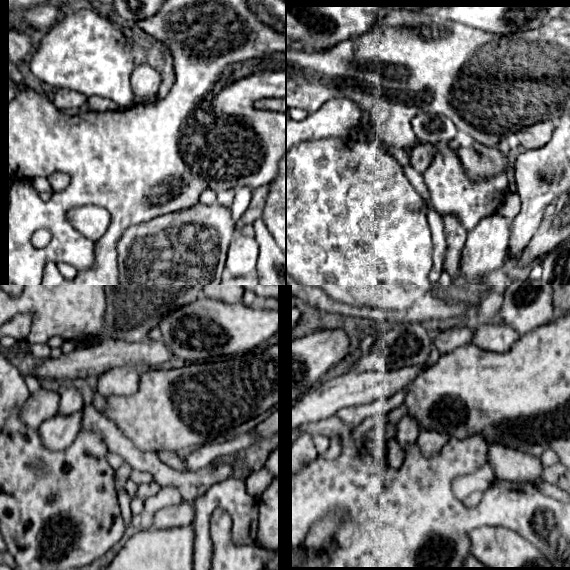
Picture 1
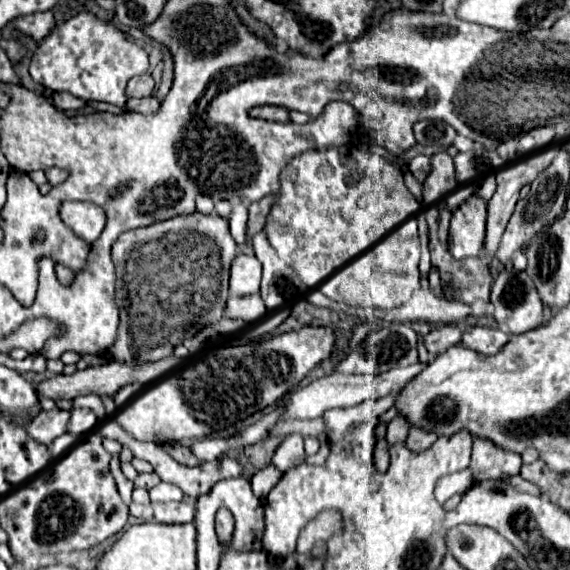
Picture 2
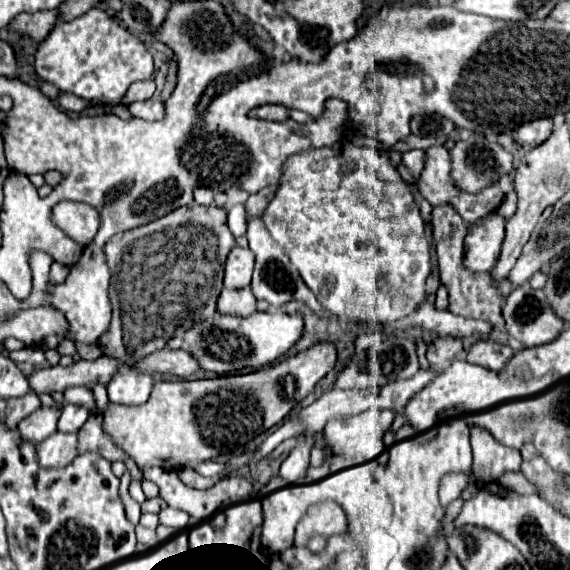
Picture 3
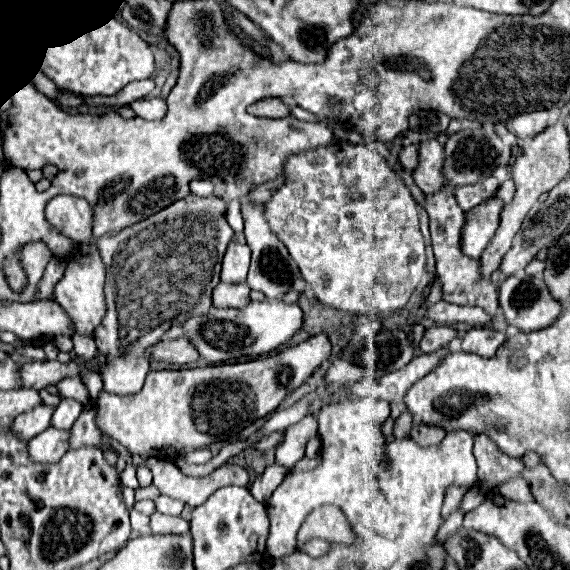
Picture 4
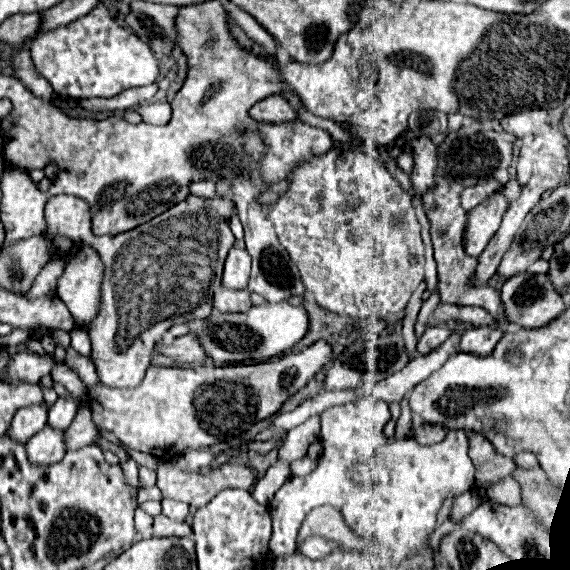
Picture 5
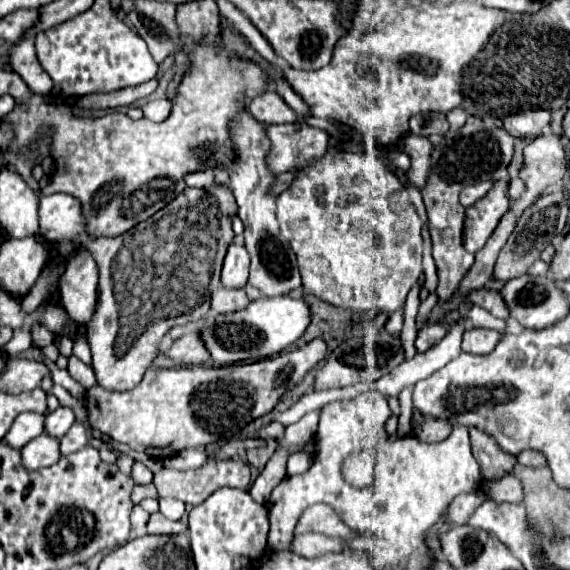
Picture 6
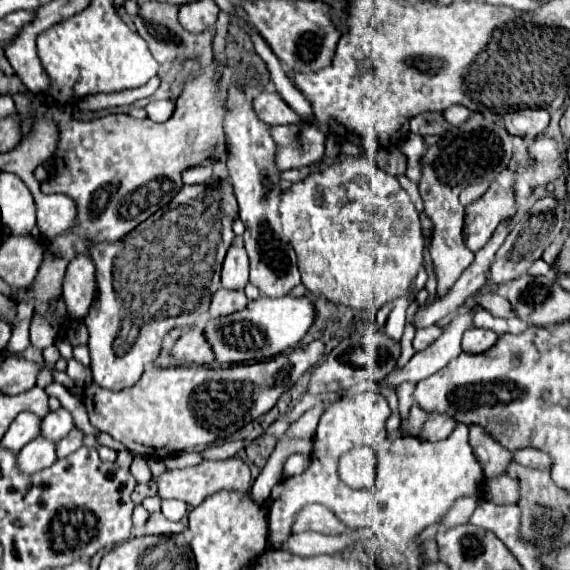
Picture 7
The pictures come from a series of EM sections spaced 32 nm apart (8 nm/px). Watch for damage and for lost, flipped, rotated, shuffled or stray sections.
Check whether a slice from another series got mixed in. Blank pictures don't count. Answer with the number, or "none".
none

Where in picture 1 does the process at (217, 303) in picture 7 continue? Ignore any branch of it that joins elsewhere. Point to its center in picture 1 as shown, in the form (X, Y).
(229, 291)

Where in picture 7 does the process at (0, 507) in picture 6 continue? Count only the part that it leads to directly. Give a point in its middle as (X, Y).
(65, 513)

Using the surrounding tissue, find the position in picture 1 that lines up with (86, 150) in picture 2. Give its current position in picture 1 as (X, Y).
(88, 151)

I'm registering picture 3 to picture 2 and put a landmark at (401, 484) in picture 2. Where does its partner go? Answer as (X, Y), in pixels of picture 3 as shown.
(403, 481)

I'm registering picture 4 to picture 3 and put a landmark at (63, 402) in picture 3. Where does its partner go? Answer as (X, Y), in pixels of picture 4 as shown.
(60, 396)

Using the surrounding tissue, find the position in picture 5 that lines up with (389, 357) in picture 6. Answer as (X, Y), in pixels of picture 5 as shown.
(390, 360)

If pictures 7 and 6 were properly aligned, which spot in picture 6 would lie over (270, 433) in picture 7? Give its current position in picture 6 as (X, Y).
(270, 433)

